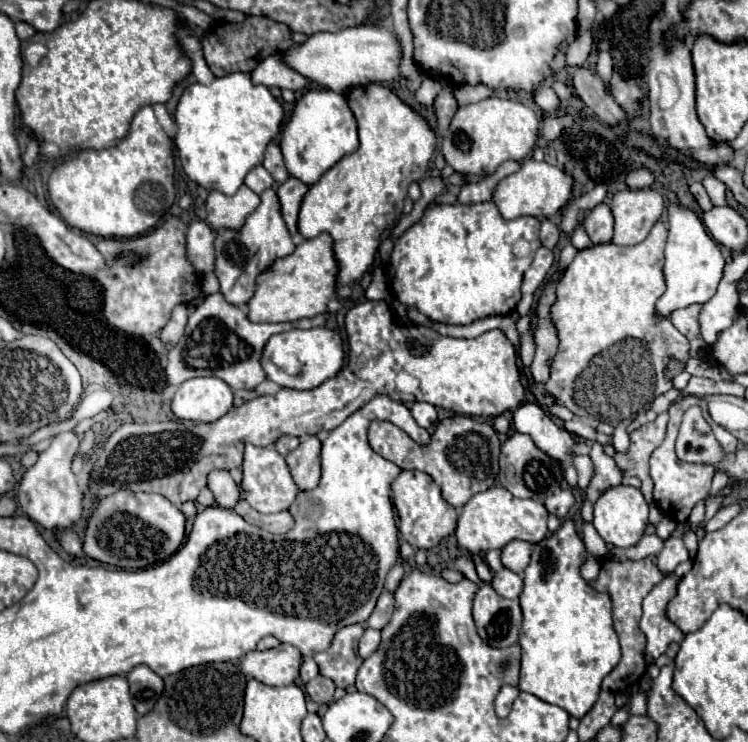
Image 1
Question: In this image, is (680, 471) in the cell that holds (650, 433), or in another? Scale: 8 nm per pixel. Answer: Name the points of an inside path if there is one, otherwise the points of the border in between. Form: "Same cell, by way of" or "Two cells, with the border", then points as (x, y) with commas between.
Two cells, with the border (654, 502), (654, 485), (649, 475), (649, 459), (651, 453), (664, 441), (669, 422), (668, 412)

